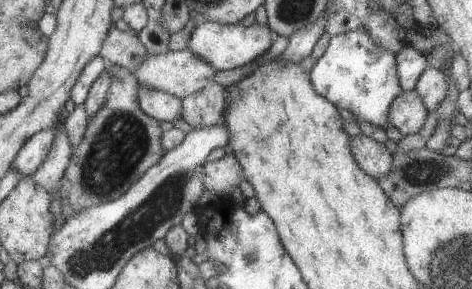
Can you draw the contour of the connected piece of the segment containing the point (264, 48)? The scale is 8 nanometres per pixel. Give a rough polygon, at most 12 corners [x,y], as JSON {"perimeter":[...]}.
{"perimeter":[[200,20],[187,48],[217,72],[260,58],[268,26]]}

